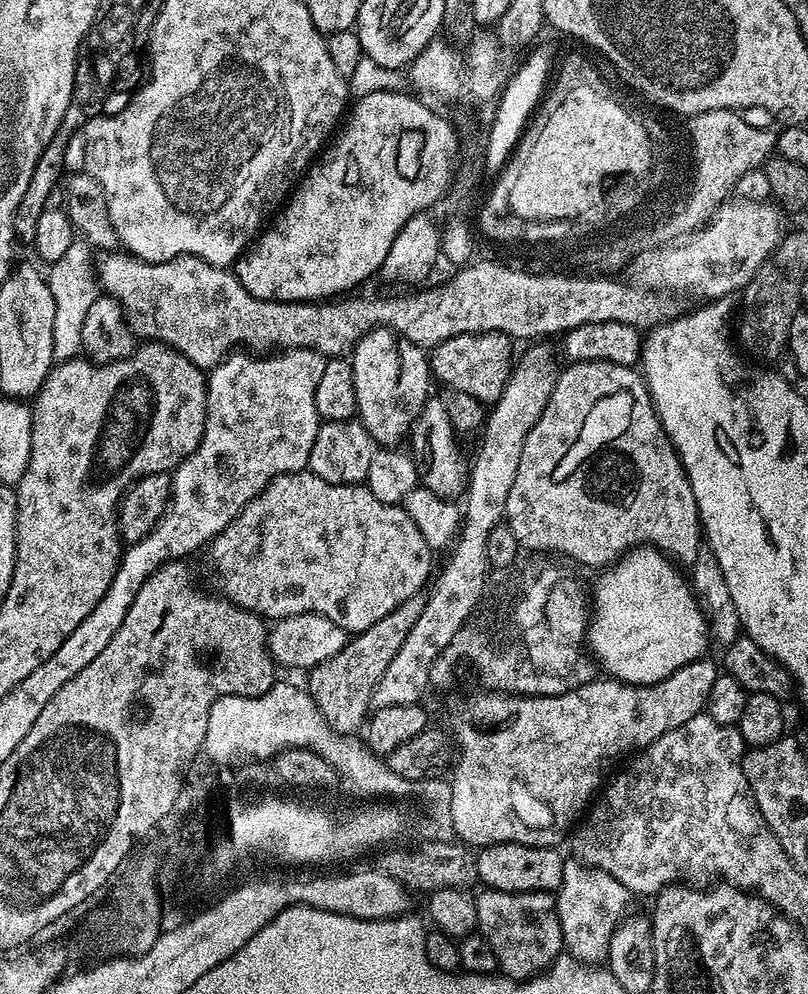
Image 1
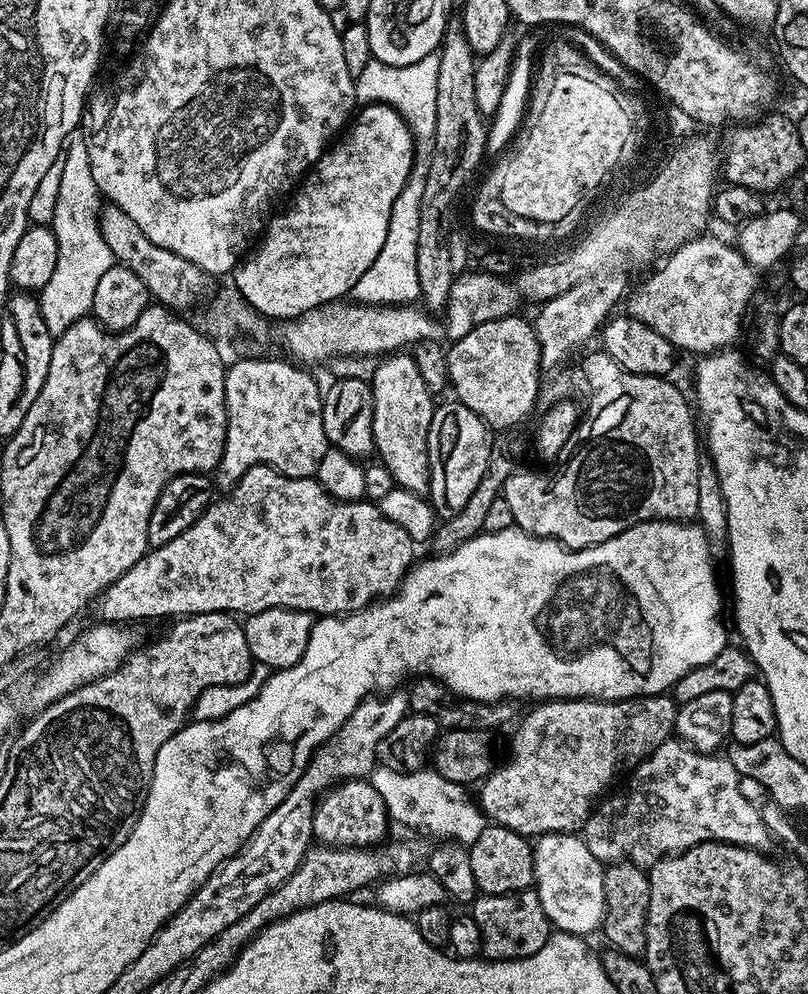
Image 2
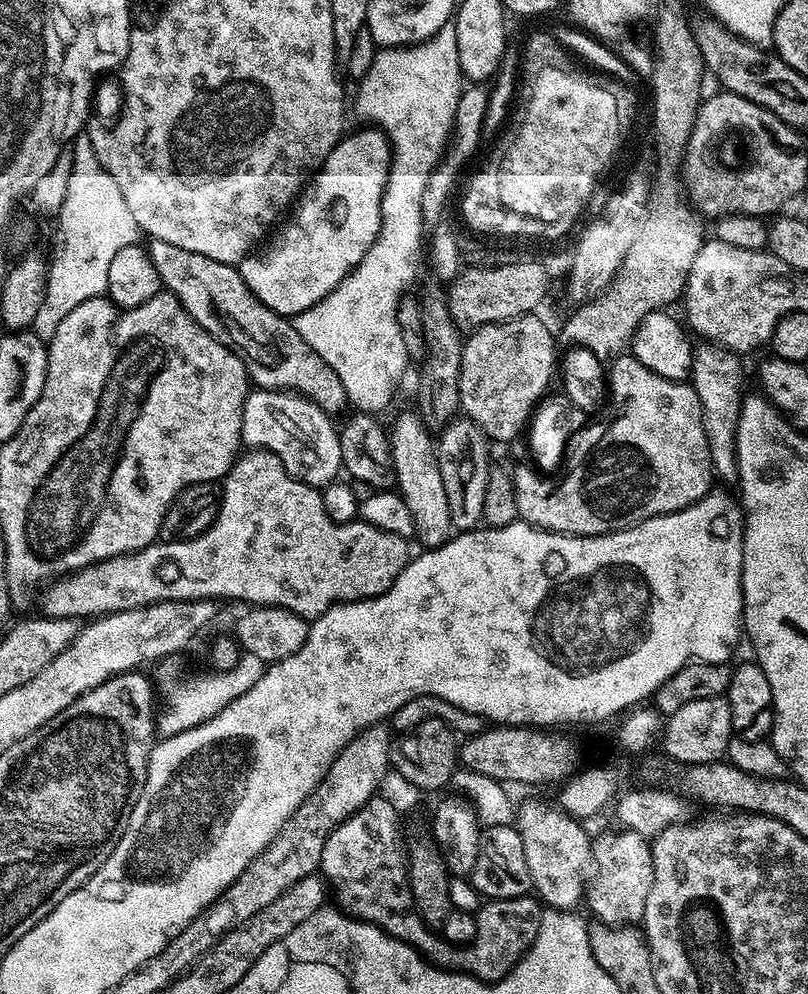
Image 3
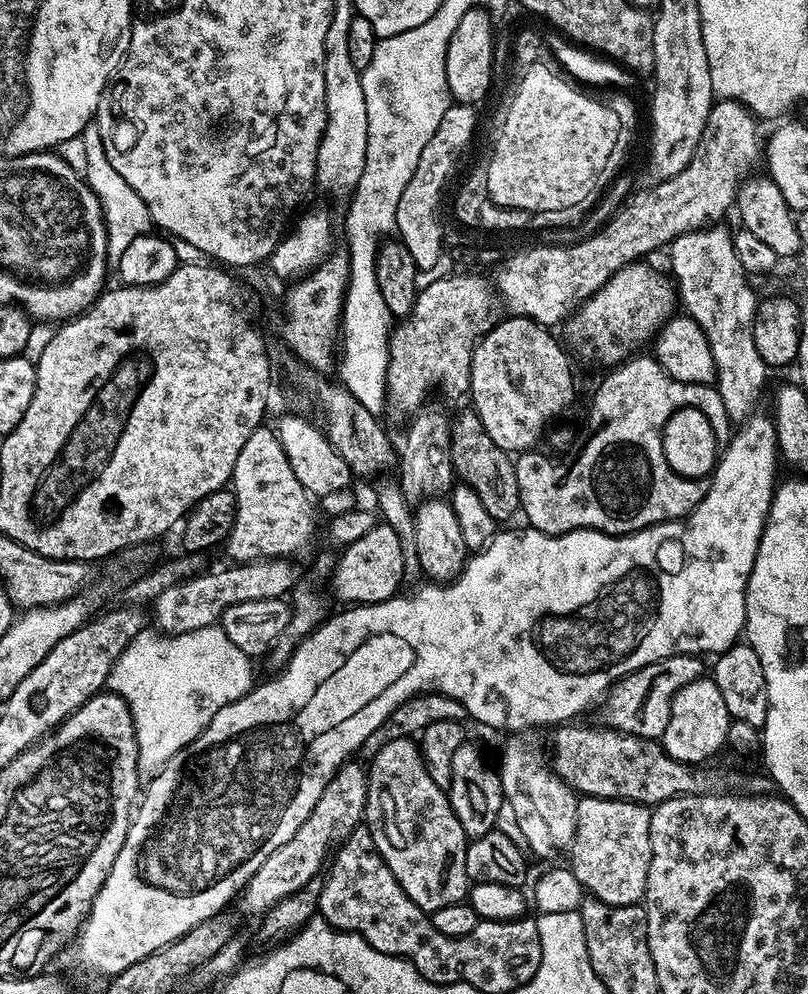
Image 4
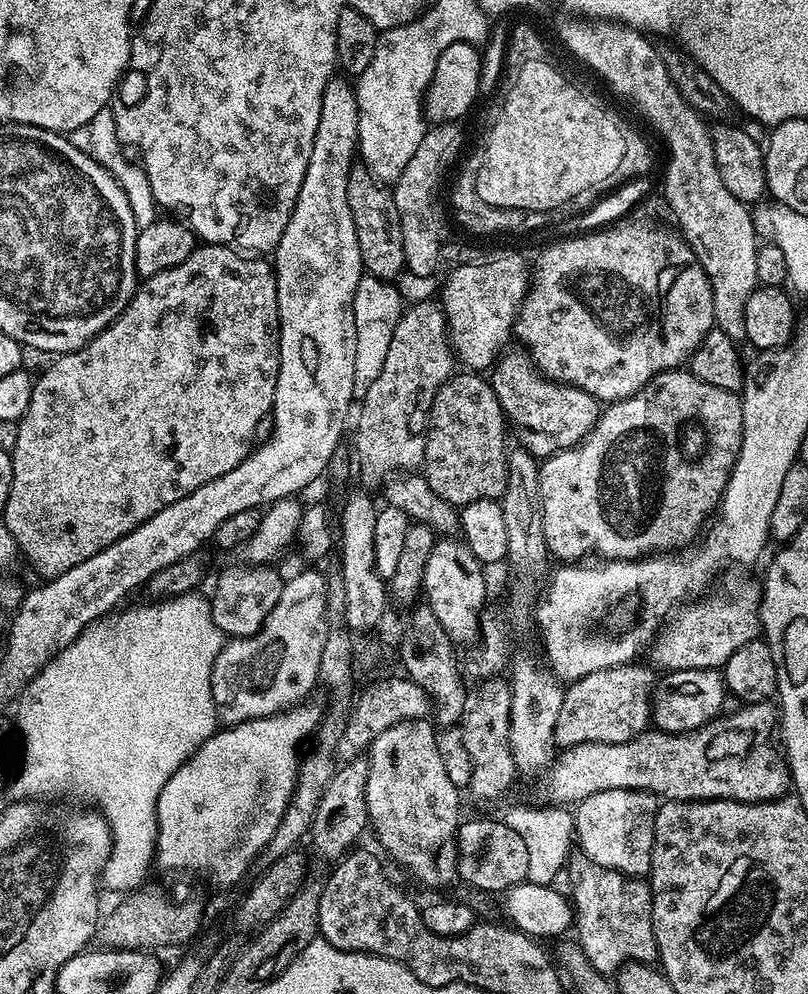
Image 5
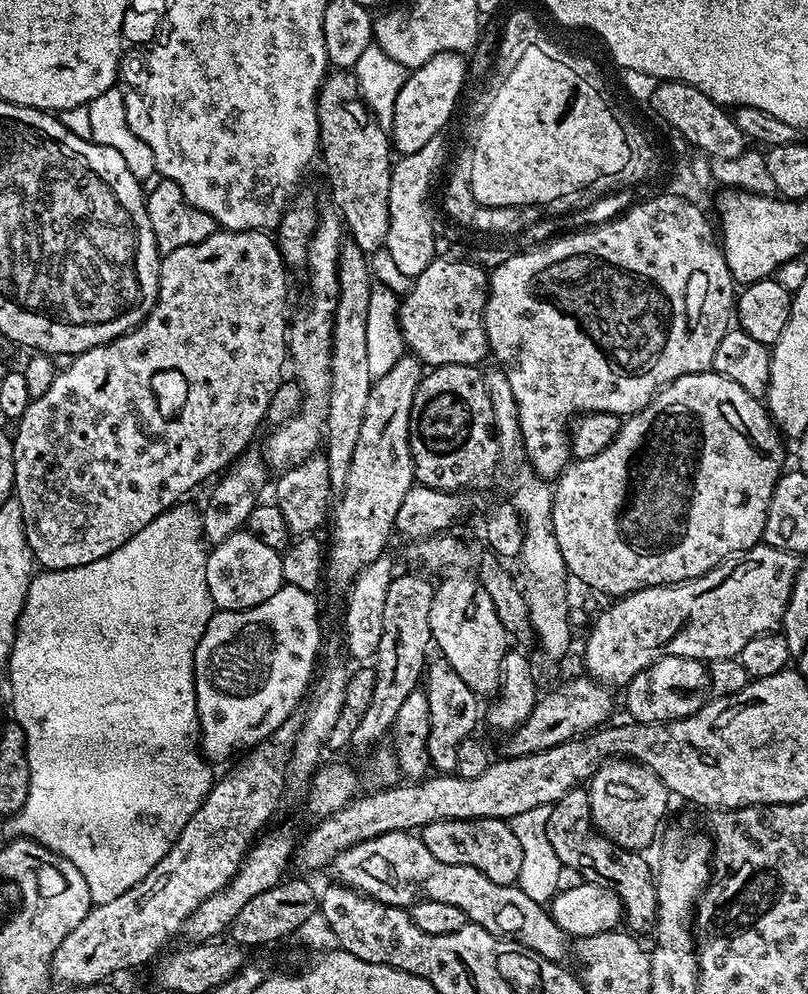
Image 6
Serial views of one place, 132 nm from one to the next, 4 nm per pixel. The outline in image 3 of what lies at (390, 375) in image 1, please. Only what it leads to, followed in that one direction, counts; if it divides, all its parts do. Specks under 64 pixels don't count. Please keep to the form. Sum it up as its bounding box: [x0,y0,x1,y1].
[390,414,454,549]

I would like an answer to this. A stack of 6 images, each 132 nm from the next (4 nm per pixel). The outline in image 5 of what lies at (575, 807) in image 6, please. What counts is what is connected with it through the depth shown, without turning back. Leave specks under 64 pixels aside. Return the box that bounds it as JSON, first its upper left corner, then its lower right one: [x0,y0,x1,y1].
[566,854,657,977]

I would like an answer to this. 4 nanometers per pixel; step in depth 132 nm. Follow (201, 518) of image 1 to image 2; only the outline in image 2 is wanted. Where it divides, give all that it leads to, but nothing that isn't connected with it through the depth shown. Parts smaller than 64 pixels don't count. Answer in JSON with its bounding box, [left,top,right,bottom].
[218,360,330,490]

